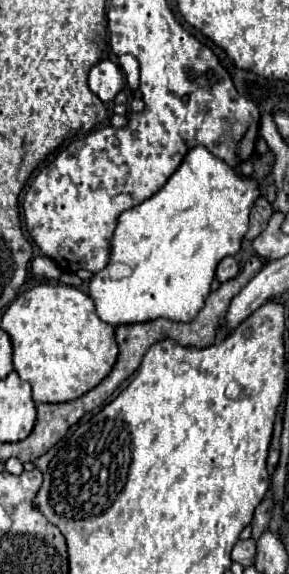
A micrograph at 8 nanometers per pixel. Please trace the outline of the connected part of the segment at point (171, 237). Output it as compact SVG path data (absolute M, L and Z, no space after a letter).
M205 146L191 148L185 154L181 166L155 196L131 210L125 210L119 216L119 224L111 240L111 262L123 262L131 266L133 274L127 278L111 280L109 270L105 268L91 278L89 296L95 302L97 316L113 326L127 322L147 322L151 318L169 318L175 322L189 322L195 318L211 290L217 264L225 256L239 252L241 240L249 228L251 206L259 196L259 182L253 176L237 174L233 166L213 156Z

